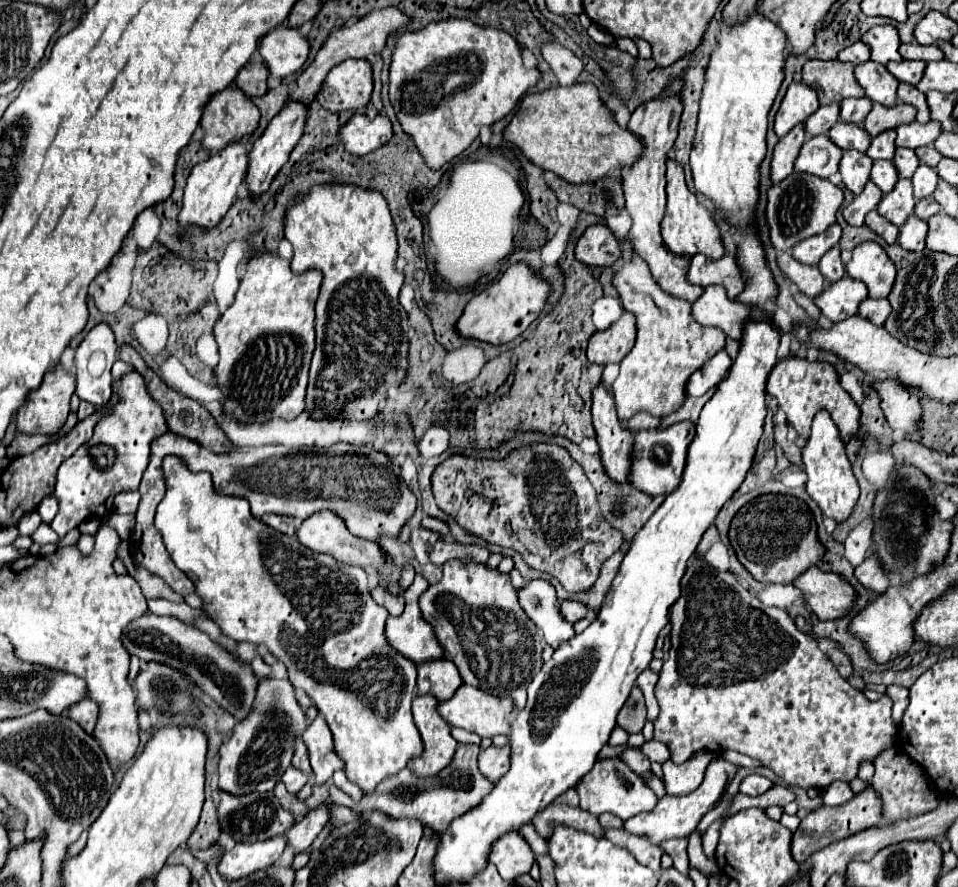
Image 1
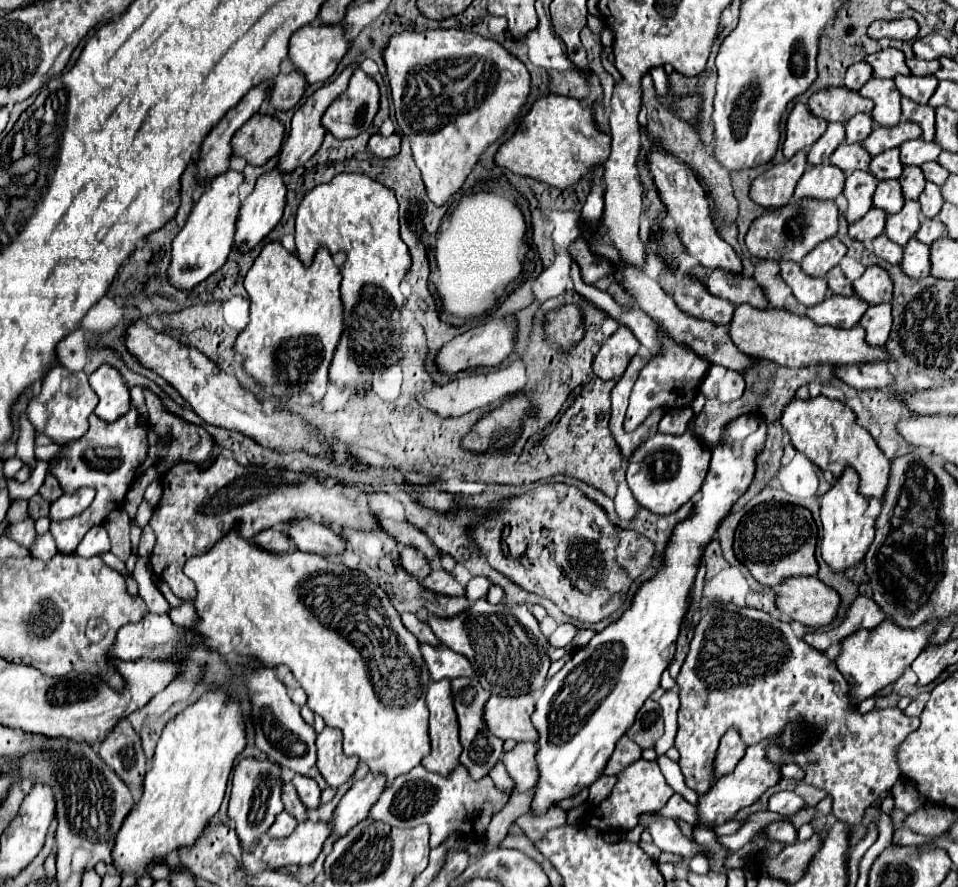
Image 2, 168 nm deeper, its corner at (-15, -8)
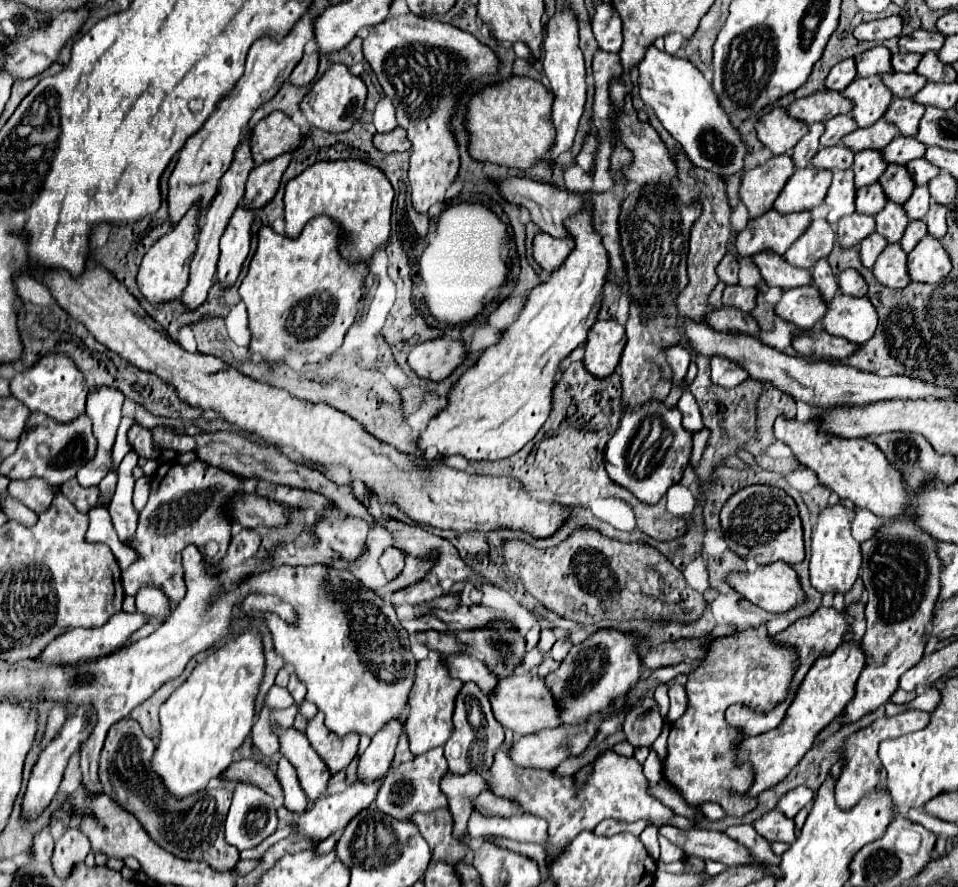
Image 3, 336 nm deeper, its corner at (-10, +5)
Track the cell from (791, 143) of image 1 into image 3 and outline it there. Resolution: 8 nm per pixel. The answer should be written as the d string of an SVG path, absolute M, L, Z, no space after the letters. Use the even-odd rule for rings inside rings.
M789 154L773 156L765 164L743 172L739 196L749 208L751 218L757 218L773 208L773 202L793 172L795 164Z

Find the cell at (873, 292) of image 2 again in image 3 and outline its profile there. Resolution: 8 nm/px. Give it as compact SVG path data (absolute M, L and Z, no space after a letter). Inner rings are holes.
M847 268L839 274L839 290L849 296L865 296L867 294L867 282L855 268Z

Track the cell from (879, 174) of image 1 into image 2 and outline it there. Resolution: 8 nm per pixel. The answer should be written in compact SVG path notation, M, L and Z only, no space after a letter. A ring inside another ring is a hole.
M880 181L872 197L872 207L882 209L888 215L894 215L902 209L904 197L900 197L900 185L896 181Z

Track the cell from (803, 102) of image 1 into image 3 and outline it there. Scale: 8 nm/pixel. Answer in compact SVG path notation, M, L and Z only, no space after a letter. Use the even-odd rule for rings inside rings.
M773 108L771 112L763 114L755 124L759 140L775 154L787 154L793 146L807 134L807 124L801 120L791 120L787 116L787 108Z

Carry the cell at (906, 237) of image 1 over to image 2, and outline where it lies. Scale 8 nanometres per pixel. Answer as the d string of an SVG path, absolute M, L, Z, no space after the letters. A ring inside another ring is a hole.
M914 237L904 247L904 257L900 261L900 269L910 279L928 277L928 245L920 245Z

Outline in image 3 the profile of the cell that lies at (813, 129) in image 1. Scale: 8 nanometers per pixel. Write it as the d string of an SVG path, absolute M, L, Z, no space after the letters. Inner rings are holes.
M809 124L809 132L797 142L797 146L793 148L791 156L795 160L795 168L805 168L809 164L809 160L815 156L815 152L819 152L821 144L819 138L823 134L825 124Z

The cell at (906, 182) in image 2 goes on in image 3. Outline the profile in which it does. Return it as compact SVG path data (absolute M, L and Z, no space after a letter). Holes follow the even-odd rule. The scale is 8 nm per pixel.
M889 164L879 182L885 190L885 196L897 204L903 204L915 188L915 184L911 184L911 176L907 176L907 166L899 168L899 164Z

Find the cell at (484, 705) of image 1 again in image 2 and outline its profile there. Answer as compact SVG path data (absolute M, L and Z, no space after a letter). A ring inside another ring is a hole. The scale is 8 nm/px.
M492 695L484 709L484 719L488 729L498 739L514 741L538 741L538 731L530 717L534 713L534 697L498 697Z

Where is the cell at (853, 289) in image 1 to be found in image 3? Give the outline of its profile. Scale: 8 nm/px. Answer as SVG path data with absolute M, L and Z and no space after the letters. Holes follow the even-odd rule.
M799 286L793 290L787 290L777 304L775 312L779 318L793 322L799 328L811 330L815 324L823 320L827 314L827 304L819 292L815 292L815 286Z

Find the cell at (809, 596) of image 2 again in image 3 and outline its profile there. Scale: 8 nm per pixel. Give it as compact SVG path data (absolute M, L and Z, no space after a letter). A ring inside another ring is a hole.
M783 560L759 566L755 572L731 574L729 584L767 612L787 612L805 602L799 576Z

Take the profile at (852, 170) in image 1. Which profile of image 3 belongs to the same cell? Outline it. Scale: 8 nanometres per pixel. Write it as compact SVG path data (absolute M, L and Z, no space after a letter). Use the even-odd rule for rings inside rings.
M851 168L833 174L833 184L831 184L827 198L825 198L825 204L829 206L827 220L833 226L839 218L855 212L855 184L853 184L851 176L853 176Z

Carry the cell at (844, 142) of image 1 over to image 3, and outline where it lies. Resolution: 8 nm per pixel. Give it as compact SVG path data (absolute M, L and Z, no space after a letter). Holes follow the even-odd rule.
M837 144L831 148L821 148L813 156L813 166L827 168L827 170L847 170L853 164L853 156L855 156L855 152L851 152L843 144Z

